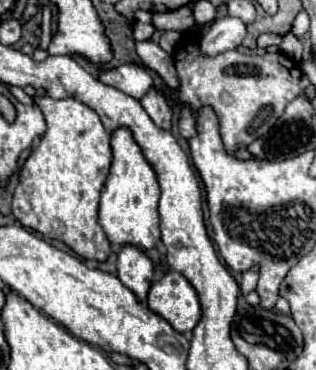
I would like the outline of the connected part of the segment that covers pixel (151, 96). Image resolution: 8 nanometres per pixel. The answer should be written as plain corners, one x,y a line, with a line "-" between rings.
154,88
148,90
146,96
140,100
140,104
144,106
144,110
148,112
148,116
152,118
152,122
158,128
162,128
162,130
172,128
172,110
160,92
156,92

